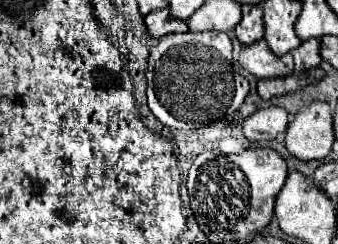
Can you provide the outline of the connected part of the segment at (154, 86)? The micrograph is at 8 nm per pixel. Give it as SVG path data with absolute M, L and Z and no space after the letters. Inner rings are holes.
M171 33L159 39L149 53L147 103L167 127L191 131L233 115L249 93L249 81L233 69L231 39L227 33Z

